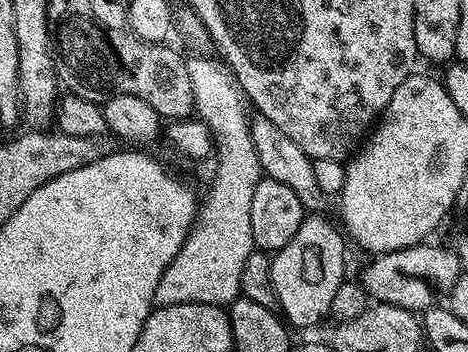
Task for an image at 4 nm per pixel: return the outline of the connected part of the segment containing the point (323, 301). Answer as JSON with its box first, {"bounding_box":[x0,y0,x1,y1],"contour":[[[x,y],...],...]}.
{"bounding_box":[270,212,347,327],"contour":[[[314,212],[303,217],[300,228],[296,228],[296,236],[292,236],[292,240],[288,240],[288,244],[284,244],[284,248],[277,250],[270,260],[272,264],[270,283],[276,292],[277,309],[291,327],[314,326],[317,322],[327,321],[330,318],[332,295],[347,277],[346,246],[342,243],[343,231],[337,225],[334,227],[328,219],[321,218],[322,216],[321,213]]]}

